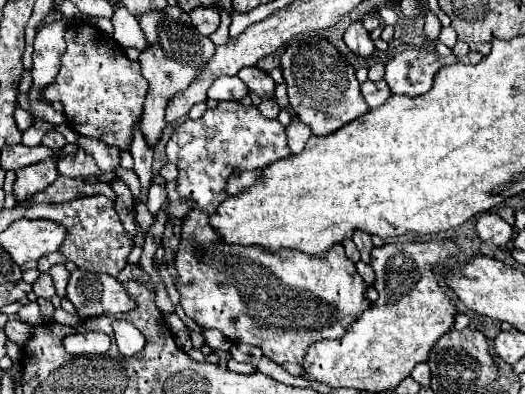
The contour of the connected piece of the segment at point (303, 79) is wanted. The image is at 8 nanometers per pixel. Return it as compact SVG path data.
M313 39L309 43L293 43L281 57L283 77L287 83L287 95L291 107L299 119L309 125L313 135L331 135L341 125L347 125L363 117L369 107L359 91L355 69L339 55L339 51L325 39Z

